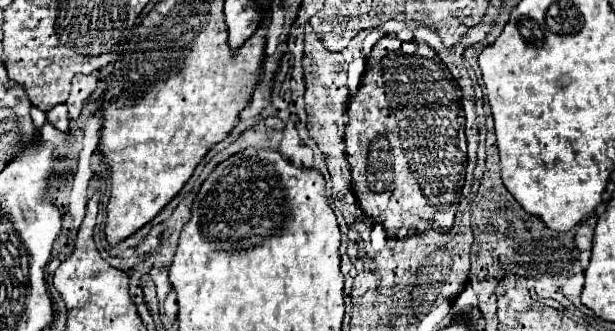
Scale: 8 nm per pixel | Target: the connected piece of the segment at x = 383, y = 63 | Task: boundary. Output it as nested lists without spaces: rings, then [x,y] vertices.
[[[381,38],[367,58],[363,82],[349,104],[347,116],[347,160],[351,164],[353,190],[363,212],[373,222],[383,224],[389,238],[401,236],[401,228],[407,234],[427,228],[451,232],[467,168],[465,112],[461,106],[461,88],[437,52],[419,42]]]

